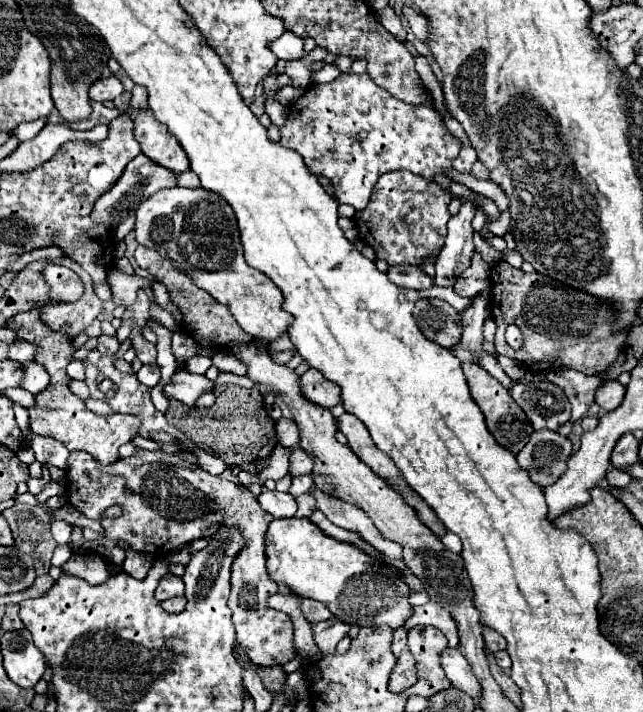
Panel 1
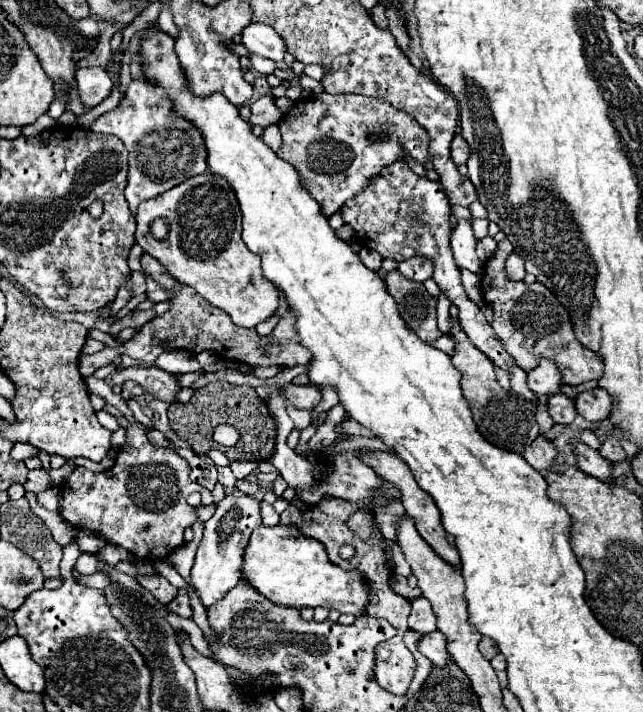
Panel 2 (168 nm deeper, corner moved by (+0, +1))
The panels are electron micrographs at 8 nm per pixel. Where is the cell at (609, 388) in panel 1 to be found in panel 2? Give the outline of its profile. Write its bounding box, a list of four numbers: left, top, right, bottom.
[575,388,613,422]

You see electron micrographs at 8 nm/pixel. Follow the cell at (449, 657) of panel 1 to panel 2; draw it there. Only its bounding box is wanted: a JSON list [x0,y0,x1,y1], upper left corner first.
[419,632,451,666]

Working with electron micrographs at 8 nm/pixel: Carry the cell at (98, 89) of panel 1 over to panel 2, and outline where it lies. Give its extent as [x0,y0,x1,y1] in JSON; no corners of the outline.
[75,68,113,106]

